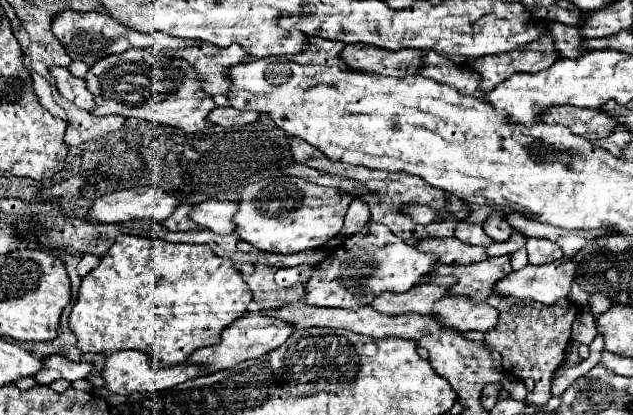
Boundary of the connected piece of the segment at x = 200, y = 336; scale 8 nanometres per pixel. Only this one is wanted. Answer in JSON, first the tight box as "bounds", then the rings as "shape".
{"bounds":[69,235,251,367],"shape":[[[121,235],[121,237],[115,241],[115,245],[107,251],[107,255],[101,257],[99,267],[93,269],[91,273],[87,273],[87,275],[81,279],[77,303],[73,305],[73,309],[71,309],[71,313],[69,313],[69,327],[71,327],[71,331],[73,331],[75,337],[77,337],[79,349],[85,351],[85,353],[109,353],[109,351],[121,351],[121,349],[139,349],[139,351],[149,353],[151,359],[153,359],[159,367],[181,365],[183,361],[187,361],[187,357],[189,357],[193,351],[217,343],[221,331],[247,311],[249,301],[251,301],[251,289],[249,289],[249,285],[243,281],[243,275],[233,267],[231,259],[227,259],[227,257],[217,257],[207,245],[167,243],[167,241],[149,239],[149,237],[139,237],[139,235]]]}

